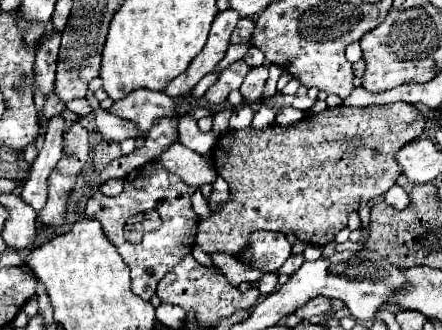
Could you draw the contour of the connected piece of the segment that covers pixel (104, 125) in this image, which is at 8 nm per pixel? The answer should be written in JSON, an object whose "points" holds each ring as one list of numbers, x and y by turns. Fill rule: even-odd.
{"points":[[89,92,85,98,93,108,93,114,95,114,95,120,97,120,97,130,103,134,103,138,123,142,127,138,139,138,141,136,141,132,137,130,137,126,133,122,127,122,123,118,115,118,107,110,103,110,99,106,99,100,93,96,93,92]]}

